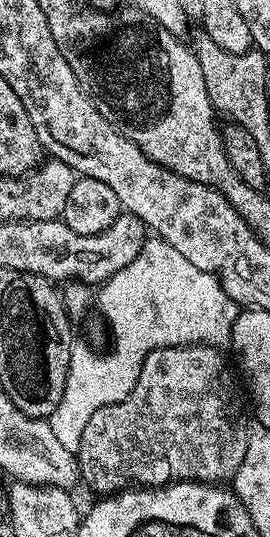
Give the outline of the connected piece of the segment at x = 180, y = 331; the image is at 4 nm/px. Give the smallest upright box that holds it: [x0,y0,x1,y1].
[49,237,240,453]

